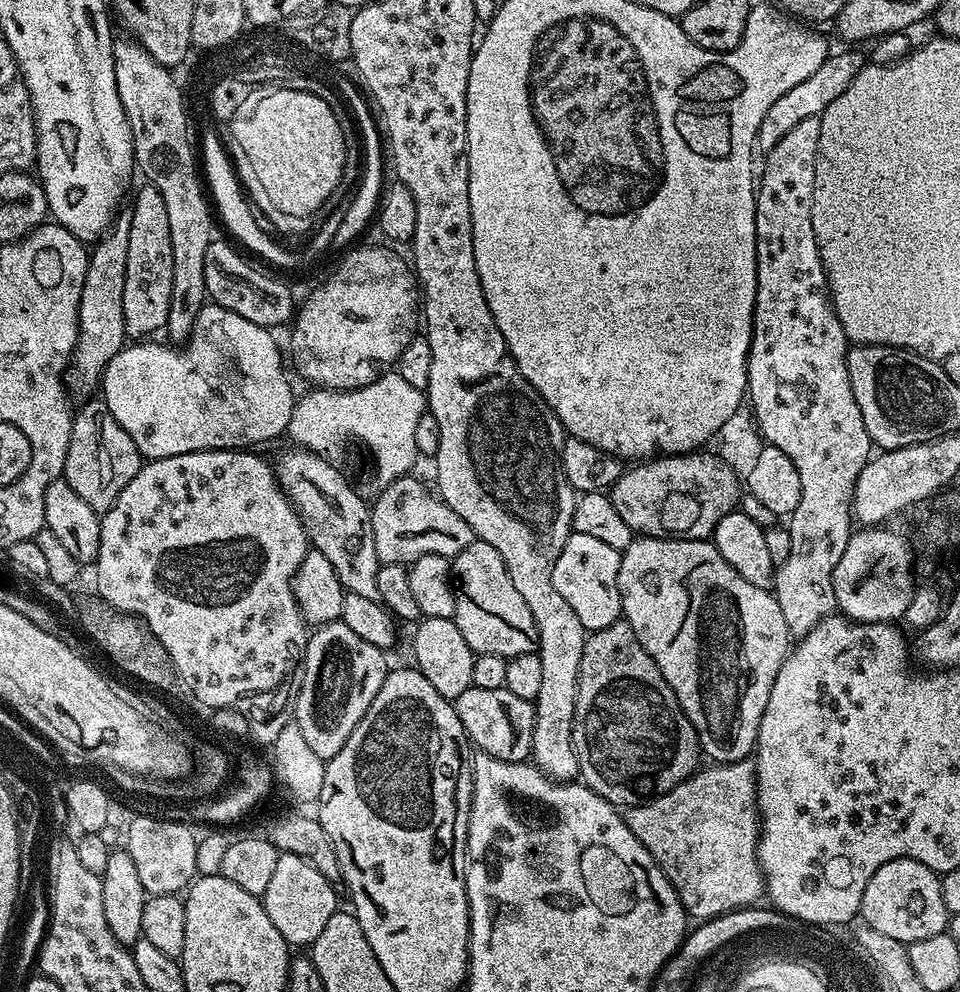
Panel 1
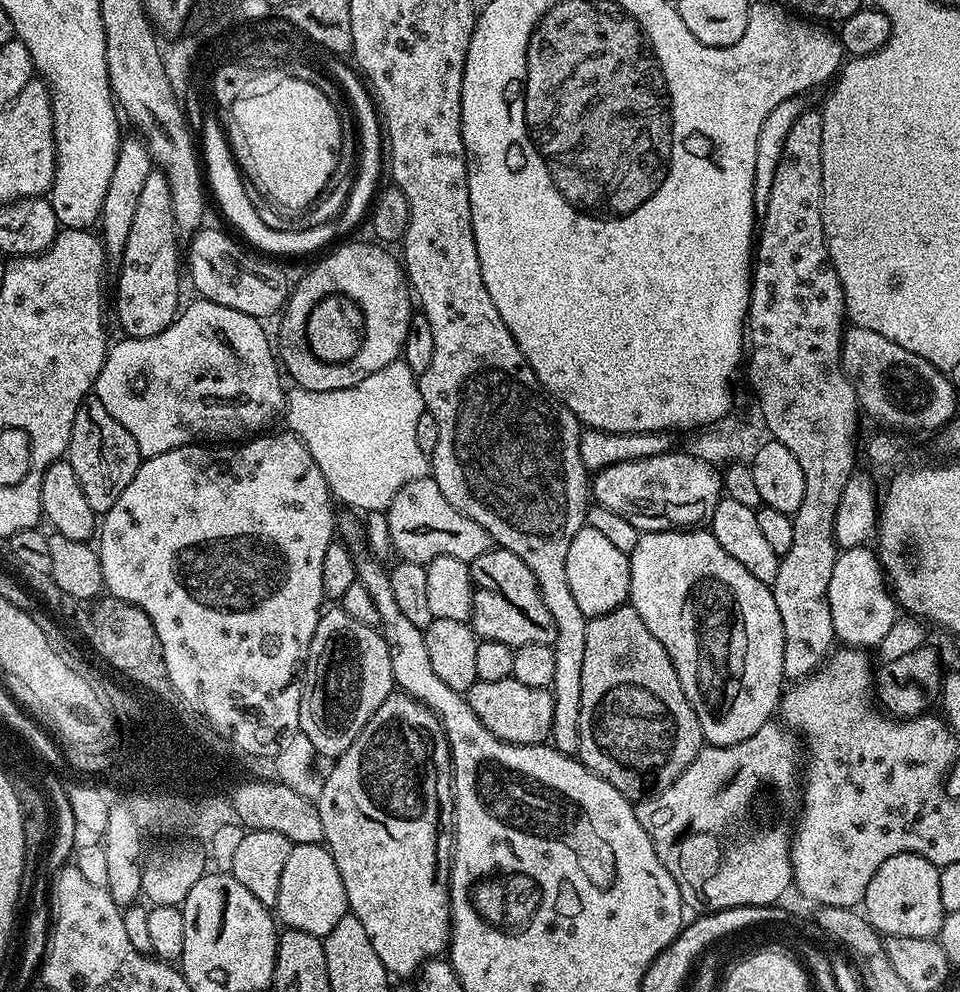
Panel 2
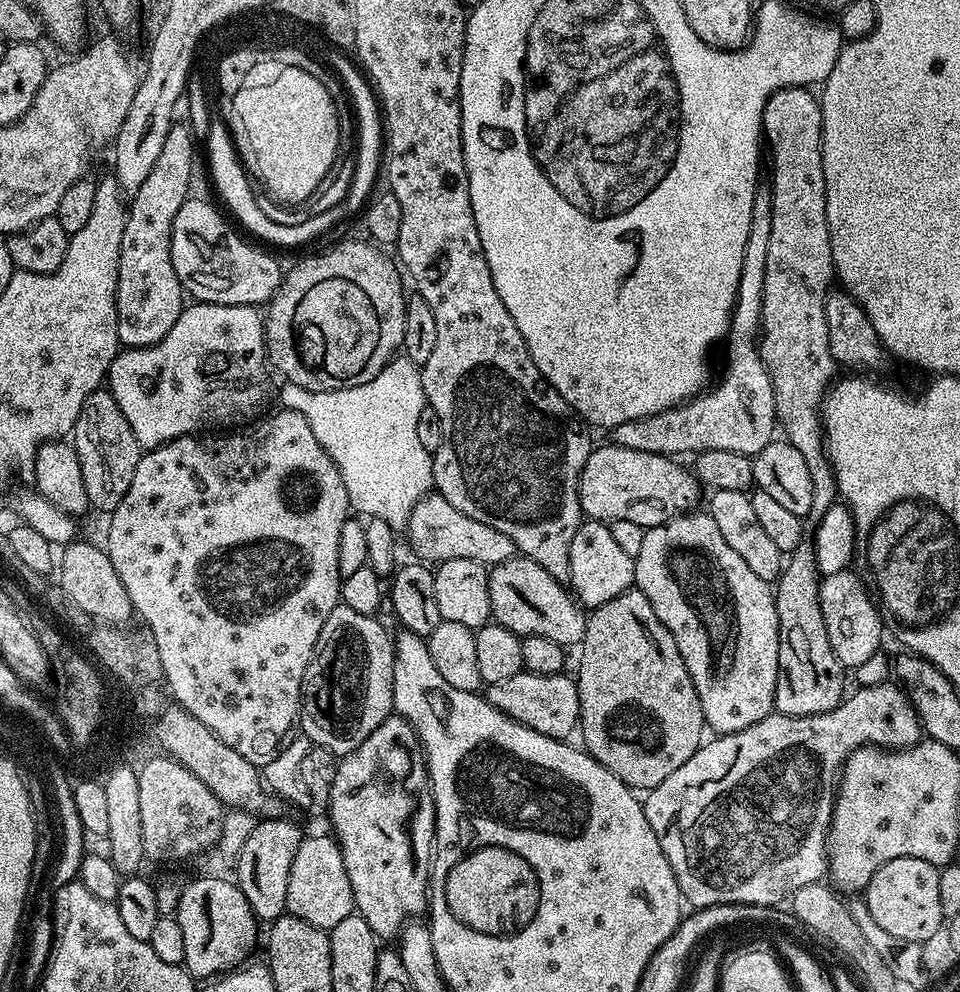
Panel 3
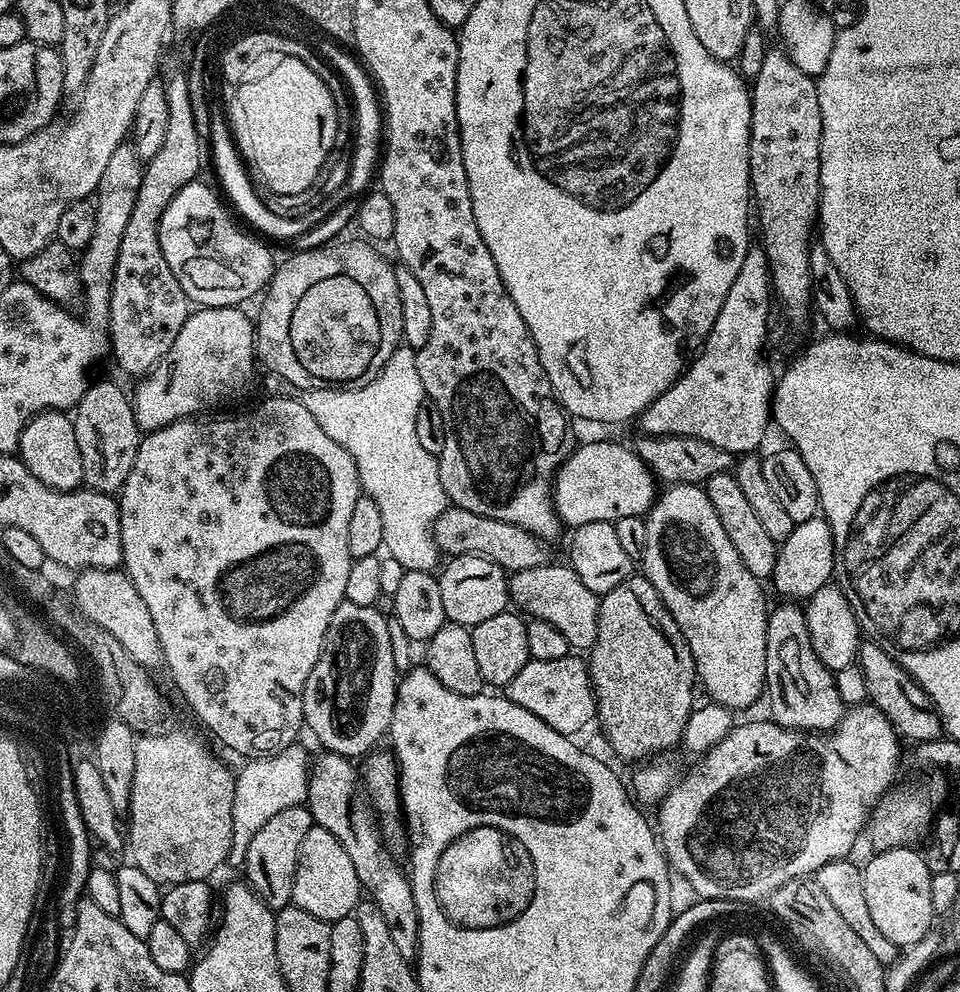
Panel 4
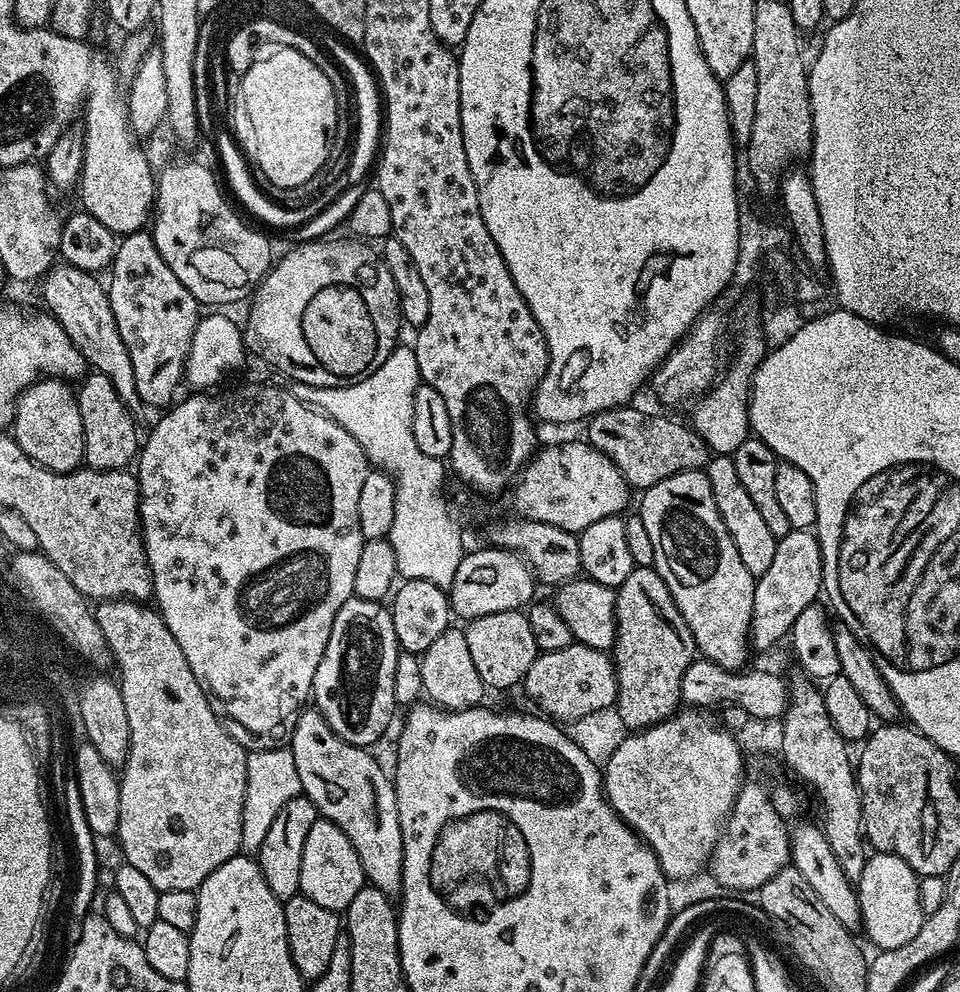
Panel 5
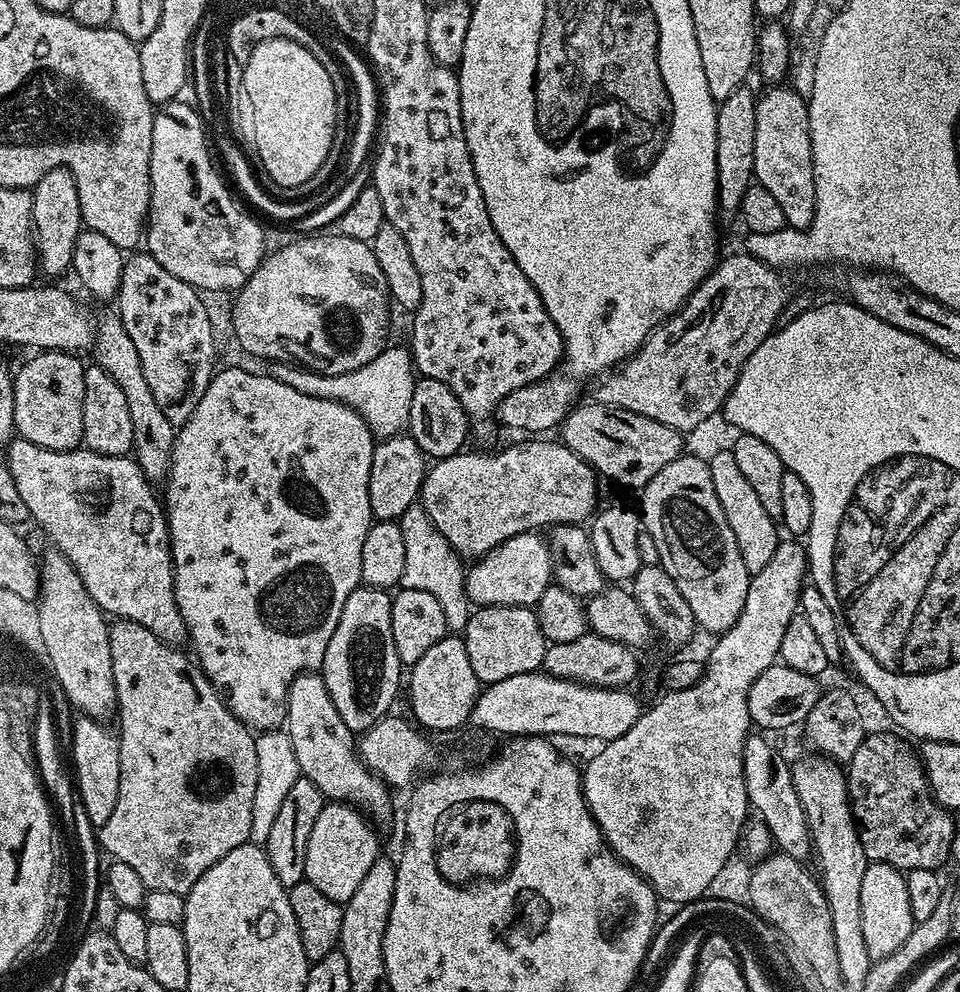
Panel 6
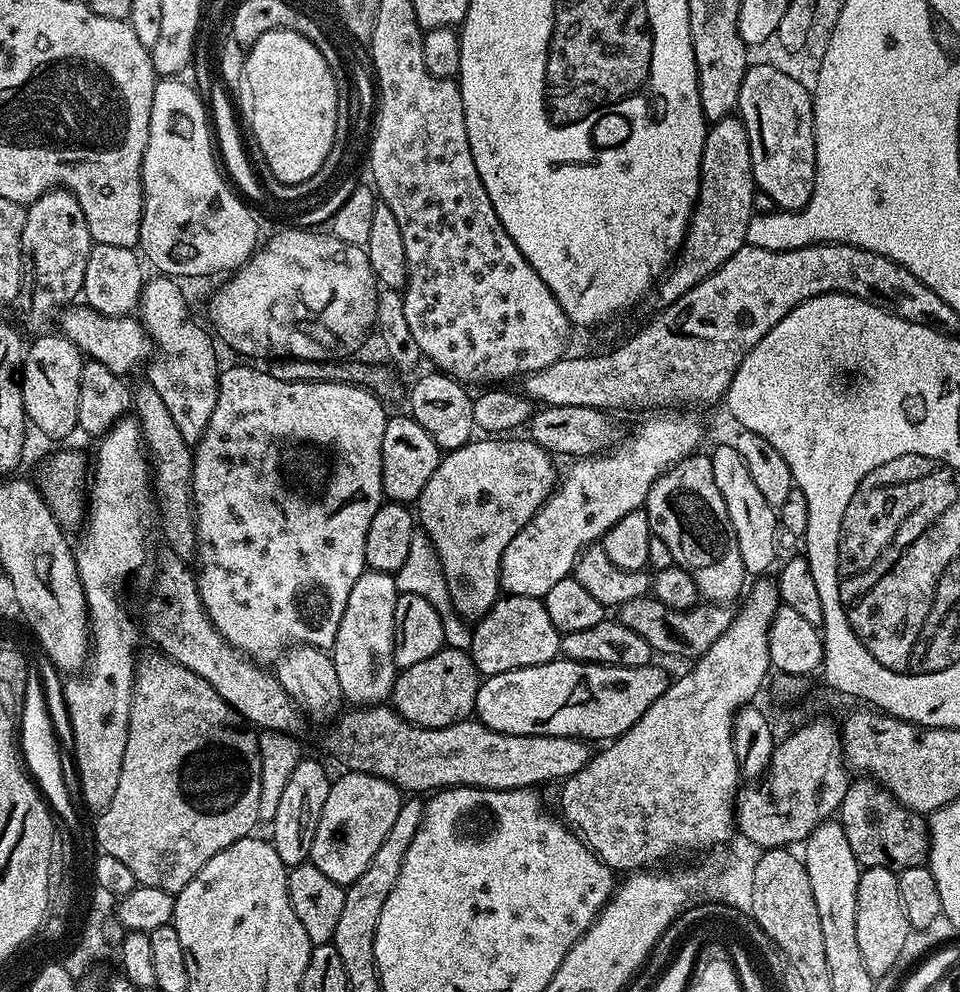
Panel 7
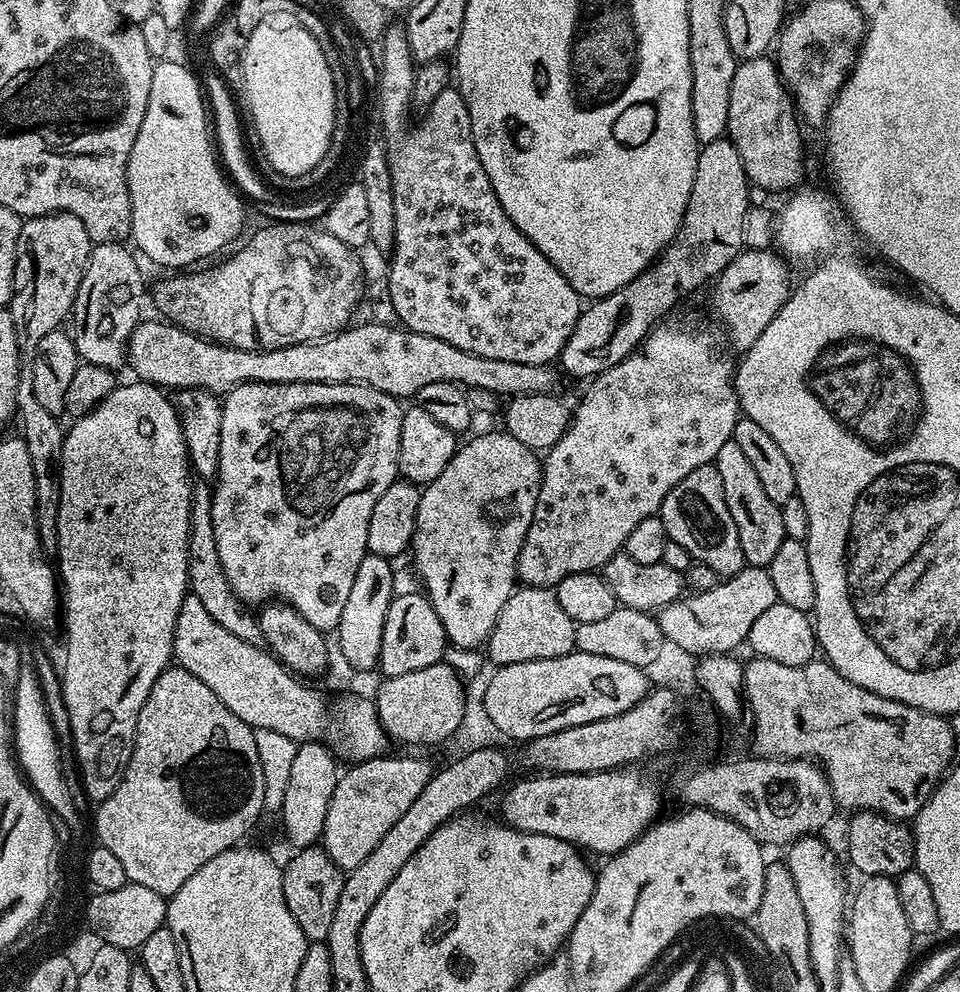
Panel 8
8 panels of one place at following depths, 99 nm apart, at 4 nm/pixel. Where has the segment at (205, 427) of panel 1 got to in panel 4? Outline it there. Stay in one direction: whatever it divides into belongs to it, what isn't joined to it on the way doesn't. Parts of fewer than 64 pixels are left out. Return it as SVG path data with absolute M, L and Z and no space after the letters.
M197 307L178 330L174 346L154 365L152 371L135 381L134 407L141 429L151 430L175 420L199 417L207 408L228 404L248 388L252 371L258 368L256 329L253 317L239 307Z

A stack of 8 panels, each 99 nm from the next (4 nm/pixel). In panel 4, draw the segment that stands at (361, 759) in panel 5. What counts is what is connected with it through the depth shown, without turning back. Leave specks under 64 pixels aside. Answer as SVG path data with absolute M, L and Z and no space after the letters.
M327 750L321 751L321 756L311 761L308 770L308 798L306 806L312 815L312 822L315 827L322 830L330 830L338 842L346 849L346 854L350 854L350 862L354 862L354 874L358 874L358 882L366 889L370 895L371 903L382 910L386 918L386 926L390 929L392 939L398 946L402 958L409 962L415 961L416 949L420 947L420 927L418 926L418 906L414 902L412 893L412 882L407 871L400 869L400 864L395 860L393 849L389 847L383 836L380 835L380 825L376 819L376 813L372 810L372 805L365 793L362 791L362 776L351 759L346 756L339 756L336 752Z

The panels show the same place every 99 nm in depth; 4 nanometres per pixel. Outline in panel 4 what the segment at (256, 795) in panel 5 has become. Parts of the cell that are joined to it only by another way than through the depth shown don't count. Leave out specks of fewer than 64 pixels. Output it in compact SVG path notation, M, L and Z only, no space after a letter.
M297 742L290 745L286 750L282 750L273 756L254 756L243 761L244 764L235 773L236 785L234 786L234 814L232 815L232 845L230 846L230 854L227 858L229 865L233 864L236 870L243 869L244 859L246 858L246 850L250 846L254 834L258 834L258 830L262 830L262 826L266 826L266 822L270 822L270 818L274 818L274 814L278 814L282 810L286 810L290 806L298 806L304 804L308 798L308 770L310 767L310 755L302 746L303 743Z

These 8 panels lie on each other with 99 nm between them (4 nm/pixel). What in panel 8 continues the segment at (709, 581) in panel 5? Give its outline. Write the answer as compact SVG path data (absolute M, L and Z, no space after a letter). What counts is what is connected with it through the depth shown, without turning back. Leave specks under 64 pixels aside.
M715 463L690 470L690 474L686 474L670 494L666 494L658 515L666 526L668 538L684 547L695 563L710 566L717 577L727 578L745 568L742 542L738 542L738 526L734 526L734 518L730 518L722 478Z

